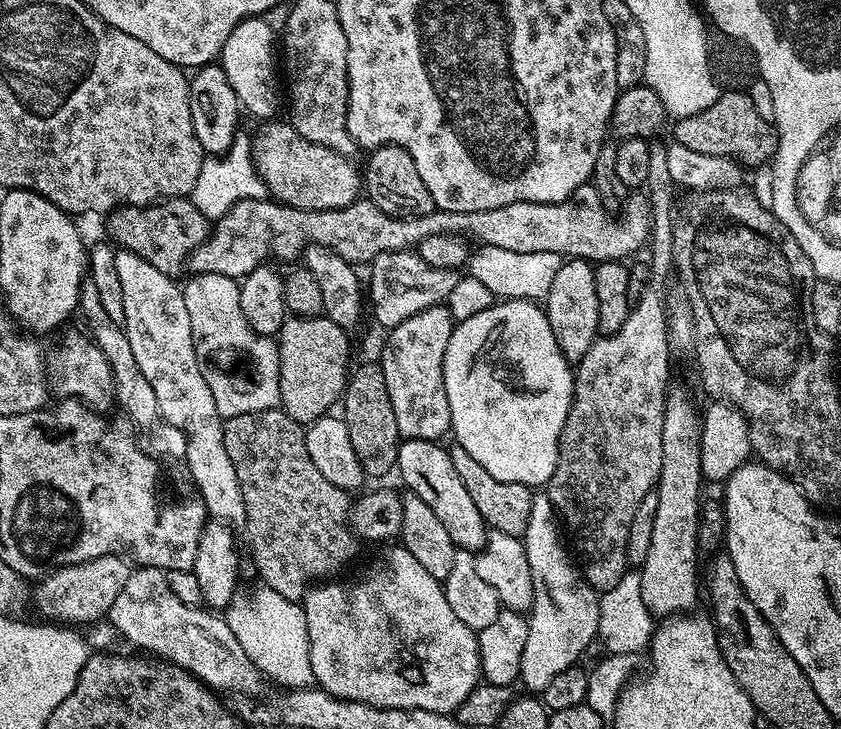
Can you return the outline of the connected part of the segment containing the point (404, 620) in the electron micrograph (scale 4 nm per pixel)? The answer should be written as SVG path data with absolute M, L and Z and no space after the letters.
M402 546L384 556L384 565L353 584L320 582L309 587L302 601L313 681L325 692L343 700L357 700L375 708L430 710L455 713L456 708L481 683L477 633L450 610L444 585L422 567Z

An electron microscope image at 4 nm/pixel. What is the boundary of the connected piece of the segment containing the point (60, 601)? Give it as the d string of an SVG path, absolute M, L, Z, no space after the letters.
M120 554L99 556L85 564L71 564L65 568L58 568L47 573L39 581L41 584L37 588L35 586L34 604L36 600L37 610L44 615L41 617L63 622L68 626L88 623L91 625L107 617L108 611L114 606L114 598L122 594L122 586L126 586L133 571L133 565Z

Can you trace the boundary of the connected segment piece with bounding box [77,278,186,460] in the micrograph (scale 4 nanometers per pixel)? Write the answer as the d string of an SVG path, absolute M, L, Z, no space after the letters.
M88 278L80 286L77 295L78 310L81 311L90 330L88 330L93 343L102 350L107 362L110 364L112 376L112 392L115 405L122 408L123 412L136 424L146 428L151 428L148 438L147 449L156 456L172 456L177 460L183 459L186 452L186 440L181 431L176 427L168 427L165 424L159 424L159 412L157 410L157 398L154 390L150 387L150 382L138 369L138 362L134 359L134 352L130 347L128 336L125 334L121 325L114 323L102 306L102 300L99 297L98 288L94 285L92 279Z

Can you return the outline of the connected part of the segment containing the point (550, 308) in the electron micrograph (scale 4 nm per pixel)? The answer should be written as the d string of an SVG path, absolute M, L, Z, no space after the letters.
M565 259L558 274L554 274L554 282L550 282L548 299L543 301L542 307L548 315L550 330L554 330L558 350L568 359L569 364L573 366L579 364L600 332L598 294L594 287L593 265L587 260Z

